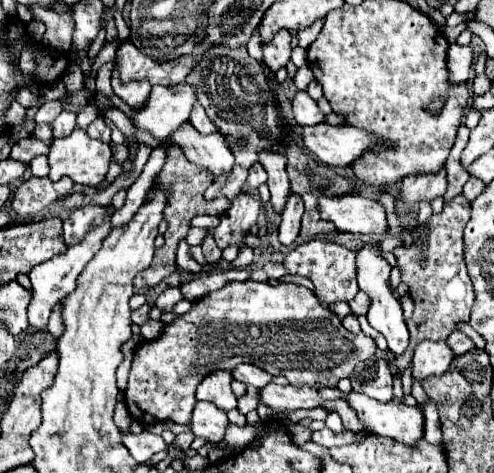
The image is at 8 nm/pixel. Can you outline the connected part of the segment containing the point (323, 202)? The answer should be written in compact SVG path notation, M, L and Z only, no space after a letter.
M352 194L340 198L320 198L318 210L322 218L334 222L340 232L384 234L388 230L384 206L362 196Z

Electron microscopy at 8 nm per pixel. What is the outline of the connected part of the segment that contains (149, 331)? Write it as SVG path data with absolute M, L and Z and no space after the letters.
M148 320L144 326L140 326L140 334L144 340L152 340L152 338L158 338L162 328L164 324L160 320Z

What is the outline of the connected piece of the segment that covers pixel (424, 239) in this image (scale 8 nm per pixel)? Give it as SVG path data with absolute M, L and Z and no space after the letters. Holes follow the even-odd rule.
M460 194L446 202L440 214L432 214L426 224L416 224L412 228L412 246L398 246L392 250L398 260L396 266L402 272L402 282L408 284L408 294L414 300L414 314L406 320L410 330L410 346L406 350L408 358L412 358L420 344L420 334L426 340L446 340L460 322L470 322L470 310L476 296L464 264L462 232L468 218L470 200ZM420 280L430 280L430 284L420 286Z

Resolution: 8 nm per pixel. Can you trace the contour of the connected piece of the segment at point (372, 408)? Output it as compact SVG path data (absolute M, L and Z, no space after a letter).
M354 392L348 394L348 404L378 436L388 436L408 448L416 448L424 436L424 412L418 406L410 408L396 400L384 404Z

